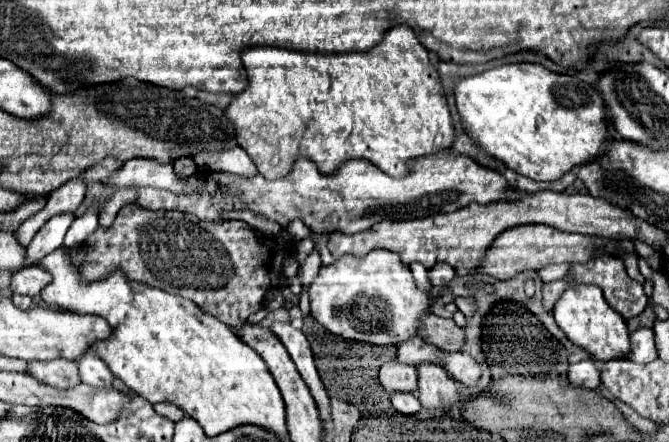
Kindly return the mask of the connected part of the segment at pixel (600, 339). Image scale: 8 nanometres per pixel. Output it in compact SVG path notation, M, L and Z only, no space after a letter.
M579 284L565 290L565 294L557 300L553 310L555 322L565 332L565 336L585 352L589 352L597 360L619 360L625 358L631 350L629 330L625 320L605 302L601 290L591 284Z

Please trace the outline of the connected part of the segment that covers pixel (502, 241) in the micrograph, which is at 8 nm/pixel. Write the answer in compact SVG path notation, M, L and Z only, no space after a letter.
M541 224L515 226L515 228L501 232L493 240L493 244L489 246L489 250L479 266L479 272L489 274L497 280L511 280L525 270L541 270L547 264L561 264L561 262L565 262L565 264L581 262L583 264L591 258L593 252L613 252L613 246L617 244L617 242L609 240L607 248L595 248L593 238L595 236L569 234L569 232L561 232L561 230L555 230L551 226L541 226Z

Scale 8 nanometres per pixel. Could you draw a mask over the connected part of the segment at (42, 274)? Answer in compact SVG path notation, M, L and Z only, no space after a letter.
M29 266L11 276L11 292L13 294L27 294L27 296L39 296L41 290L51 282L51 274L43 270L41 266Z

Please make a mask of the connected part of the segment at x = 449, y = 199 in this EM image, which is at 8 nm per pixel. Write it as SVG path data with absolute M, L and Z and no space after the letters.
M455 150L411 162L411 174L403 178L391 178L383 174L367 160L349 160L341 166L339 172L323 176L317 166L313 166L313 162L301 158L295 162L291 174L279 180L265 180L261 176L241 178L227 172L209 172L205 176L205 184L207 188L193 196L177 196L167 190L141 188L135 204L149 210L189 212L205 220L219 220L221 212L225 210L249 208L251 212L263 214L281 226L301 218L305 226L313 228L313 232L321 236L333 230L341 230L345 234L363 232L383 220L409 220L423 218L427 214L455 212L469 206L471 202L491 204L507 200L505 192L513 190L503 174L485 168L473 158L457 154Z

